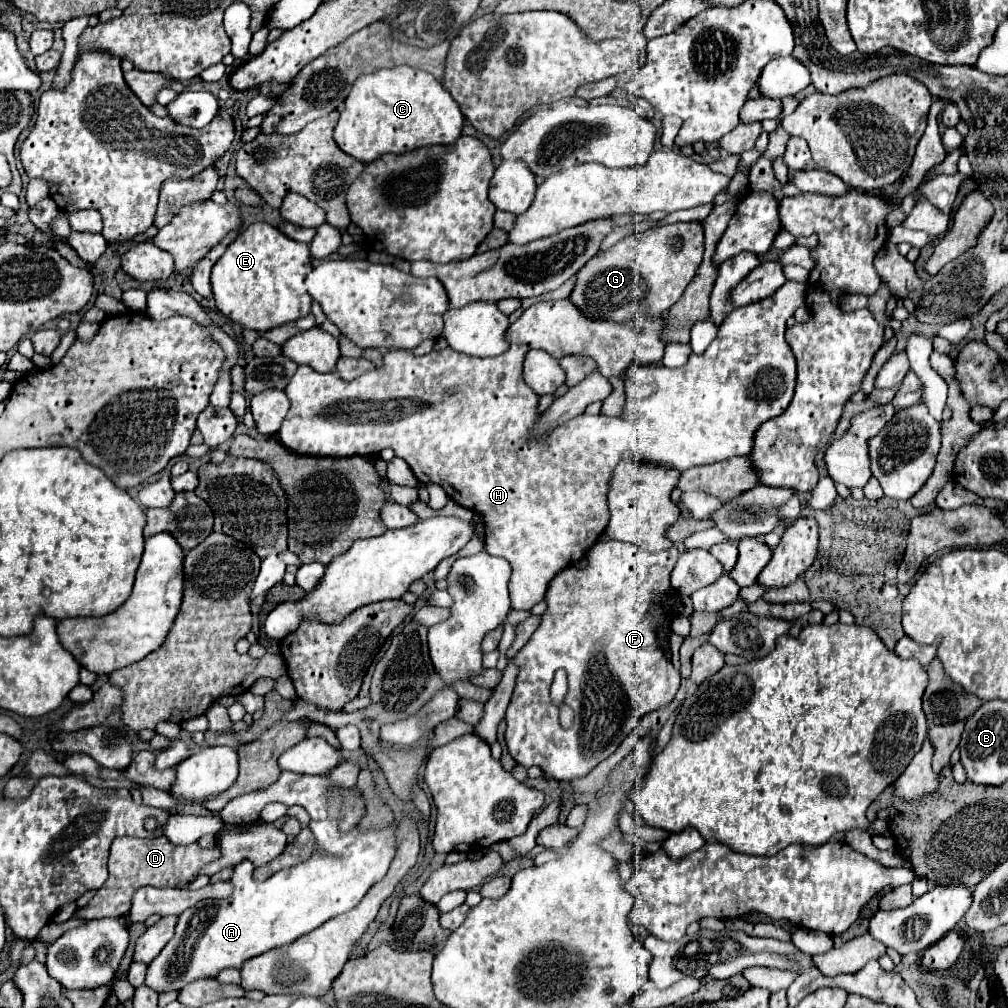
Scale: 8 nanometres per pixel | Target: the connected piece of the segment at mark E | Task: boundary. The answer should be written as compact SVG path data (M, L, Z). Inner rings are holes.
M255 222L239 232L235 242L227 246L225 254L213 266L211 286L215 304L243 328L267 332L309 314L313 300L307 294L305 276L311 270L313 264L307 244L287 238L267 222Z

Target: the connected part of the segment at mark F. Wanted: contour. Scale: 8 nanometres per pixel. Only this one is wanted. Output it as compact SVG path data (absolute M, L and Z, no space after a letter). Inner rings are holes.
M597 542L587 554L587 566L577 570L569 566L551 580L545 600L547 612L541 618L539 628L529 642L517 652L515 664L519 664L517 686L507 708L507 732L505 742L509 754L521 766L539 766L545 778L557 782L573 782L587 776L599 762L609 758L625 736L631 734L639 722L637 714L647 714L669 704L679 688L679 670L665 658L657 644L655 628L657 616L667 612L663 598L671 594L669 574L679 558L677 548L669 548L659 554L641 550L631 542ZM563 668L569 680L569 692L565 704L573 710L573 726L561 728L559 708L549 702L549 688L555 670Z

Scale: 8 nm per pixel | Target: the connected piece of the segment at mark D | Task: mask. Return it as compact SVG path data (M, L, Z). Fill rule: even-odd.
M121 836L111 844L111 856L109 856L109 878L105 884L97 890L95 898L85 906L75 910L75 918L81 920L99 920L107 916L121 918L129 912L131 906L131 894L139 886L169 886L175 888L179 882L187 880L189 884L197 878L199 870L219 858L219 846L213 848L201 848L199 844L189 846L173 846L165 836L159 838L133 838L133 836Z

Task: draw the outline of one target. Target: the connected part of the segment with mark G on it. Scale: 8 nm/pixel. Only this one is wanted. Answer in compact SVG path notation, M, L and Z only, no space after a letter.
M677 222L665 224L643 234L631 234L619 240L609 250L597 254L575 274L575 288L569 300L585 314L589 320L607 320L625 324L635 316L643 314L649 318L661 318L685 292L693 280L703 258L703 226L699 222Z

